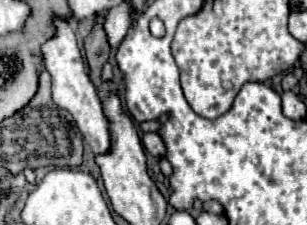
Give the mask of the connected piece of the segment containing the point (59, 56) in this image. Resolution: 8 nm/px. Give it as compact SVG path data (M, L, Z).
M54 18L54 26L56 26L58 34L50 42L46 42L42 46L44 66L50 72L52 82L54 82L54 102L58 102L58 106L62 106L64 110L68 110L74 116L76 126L82 132L84 140L88 142L90 150L94 154L106 154L106 152L110 152L110 146L112 146L112 140L110 140L110 122L108 122L108 118L104 114L98 90L90 82L88 68L86 68L86 64L82 60L82 54L78 50L76 36L74 36L70 24L62 22L62 18Z

